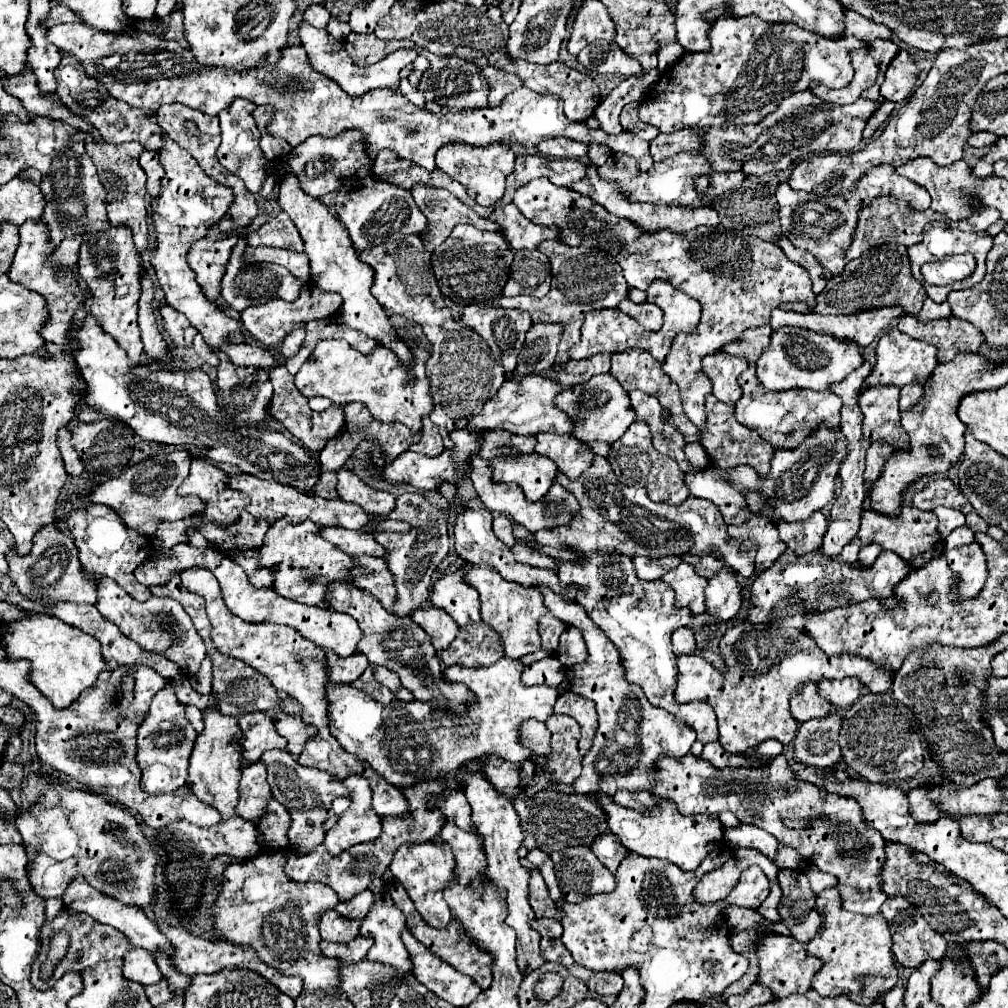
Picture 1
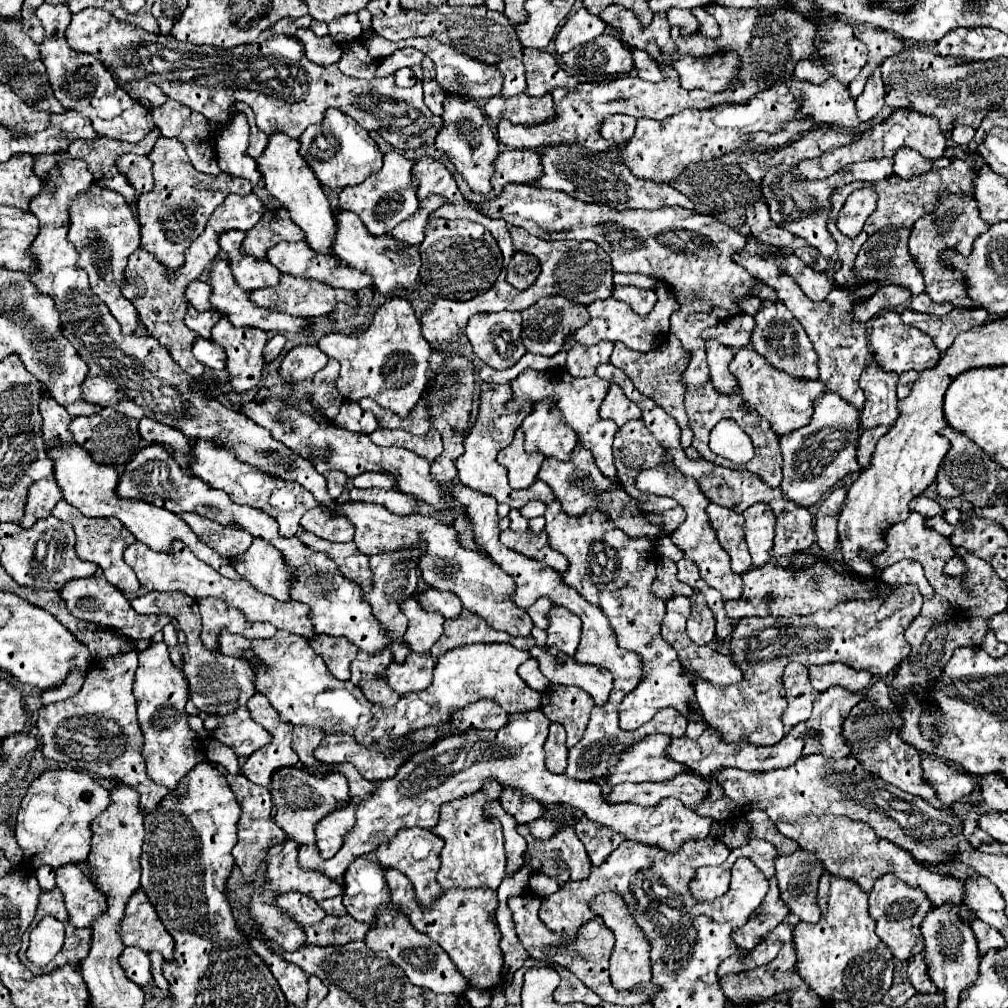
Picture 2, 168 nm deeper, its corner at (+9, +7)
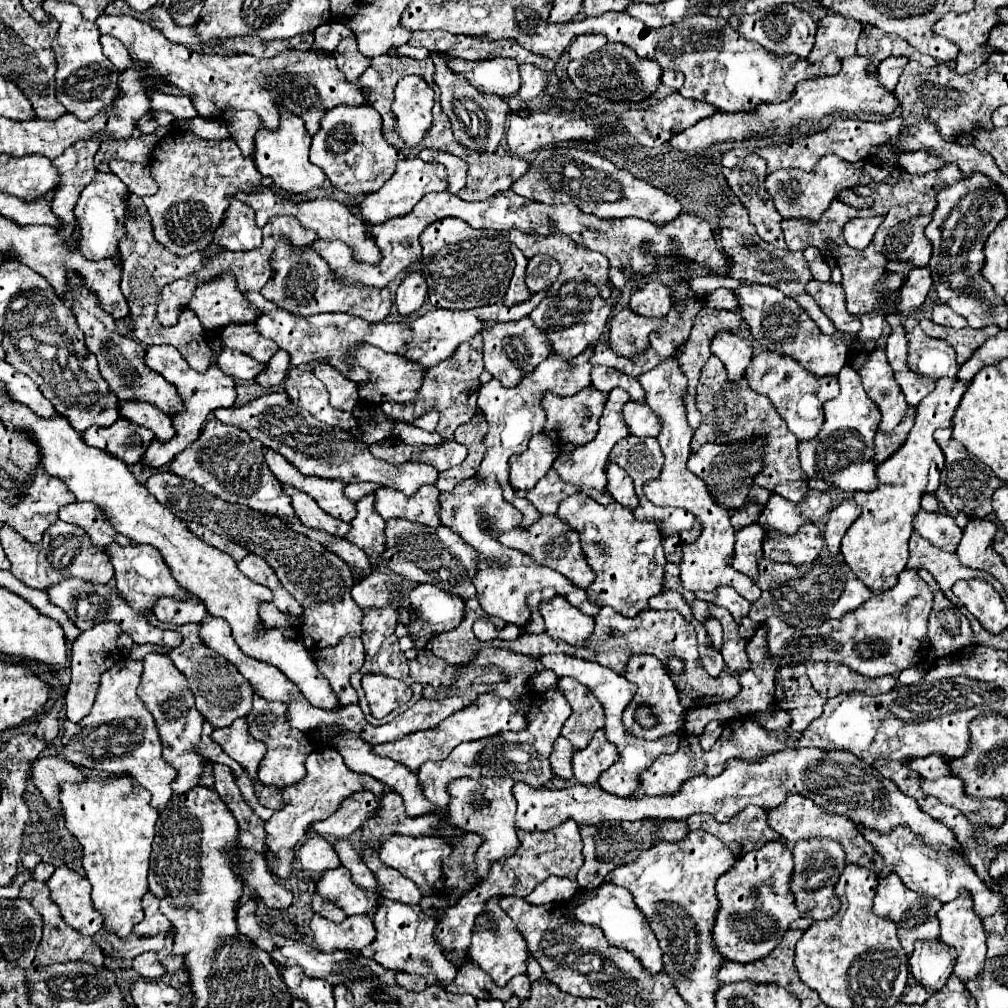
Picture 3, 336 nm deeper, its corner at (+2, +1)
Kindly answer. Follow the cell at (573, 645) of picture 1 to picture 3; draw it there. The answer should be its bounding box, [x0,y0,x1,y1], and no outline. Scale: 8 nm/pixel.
[540,596,594,648]

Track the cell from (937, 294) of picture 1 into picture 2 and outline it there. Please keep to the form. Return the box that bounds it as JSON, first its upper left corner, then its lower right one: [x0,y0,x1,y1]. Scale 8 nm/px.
[909,194,989,308]

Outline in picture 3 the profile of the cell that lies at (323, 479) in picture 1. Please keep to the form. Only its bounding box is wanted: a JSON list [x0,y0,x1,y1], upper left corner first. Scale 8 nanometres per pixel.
[344,482,378,502]

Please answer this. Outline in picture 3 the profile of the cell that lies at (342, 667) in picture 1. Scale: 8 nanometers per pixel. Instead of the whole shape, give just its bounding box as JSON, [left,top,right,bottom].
[314,638,364,704]

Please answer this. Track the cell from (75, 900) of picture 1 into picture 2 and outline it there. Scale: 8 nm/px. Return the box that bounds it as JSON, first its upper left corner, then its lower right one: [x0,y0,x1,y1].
[55,864,107,928]

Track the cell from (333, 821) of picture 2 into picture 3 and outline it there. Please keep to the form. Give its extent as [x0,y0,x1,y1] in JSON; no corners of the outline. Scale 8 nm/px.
[298,836,340,878]

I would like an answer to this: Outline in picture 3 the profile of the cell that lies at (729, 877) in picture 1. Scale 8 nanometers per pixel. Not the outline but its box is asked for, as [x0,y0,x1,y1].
[712,842,800,964]

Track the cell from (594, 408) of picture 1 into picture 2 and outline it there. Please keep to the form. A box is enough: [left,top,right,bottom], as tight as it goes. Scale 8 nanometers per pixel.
[599,384,641,426]

